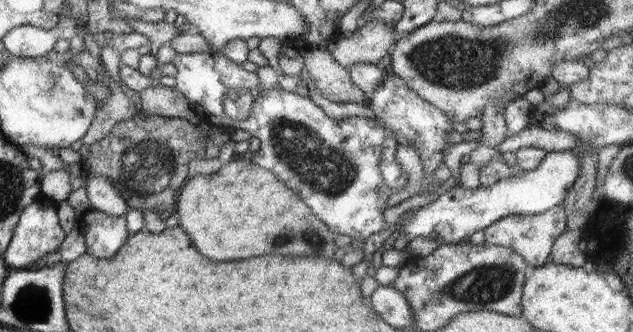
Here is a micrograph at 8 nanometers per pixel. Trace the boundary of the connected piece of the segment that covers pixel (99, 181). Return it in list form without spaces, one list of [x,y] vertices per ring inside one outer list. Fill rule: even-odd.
[[[87,173],[84,179],[91,208],[105,211],[113,216],[124,216],[130,209],[127,201],[120,195],[120,191],[104,175]]]

